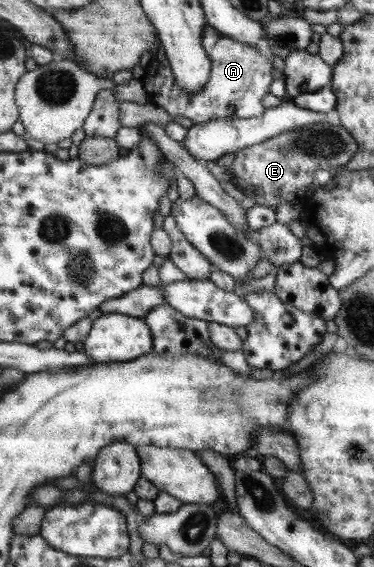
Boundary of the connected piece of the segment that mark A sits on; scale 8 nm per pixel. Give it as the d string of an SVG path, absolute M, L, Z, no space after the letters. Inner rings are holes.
M206 24L203 31L203 47L212 59L212 76L201 93L185 93L175 81L166 51L157 44L153 58L145 68L140 81L144 85L150 104L164 109L170 116L186 117L194 124L204 124L220 119L250 119L264 112L262 97L267 96L272 83L272 63L262 57L254 46L226 37L220 30Z

